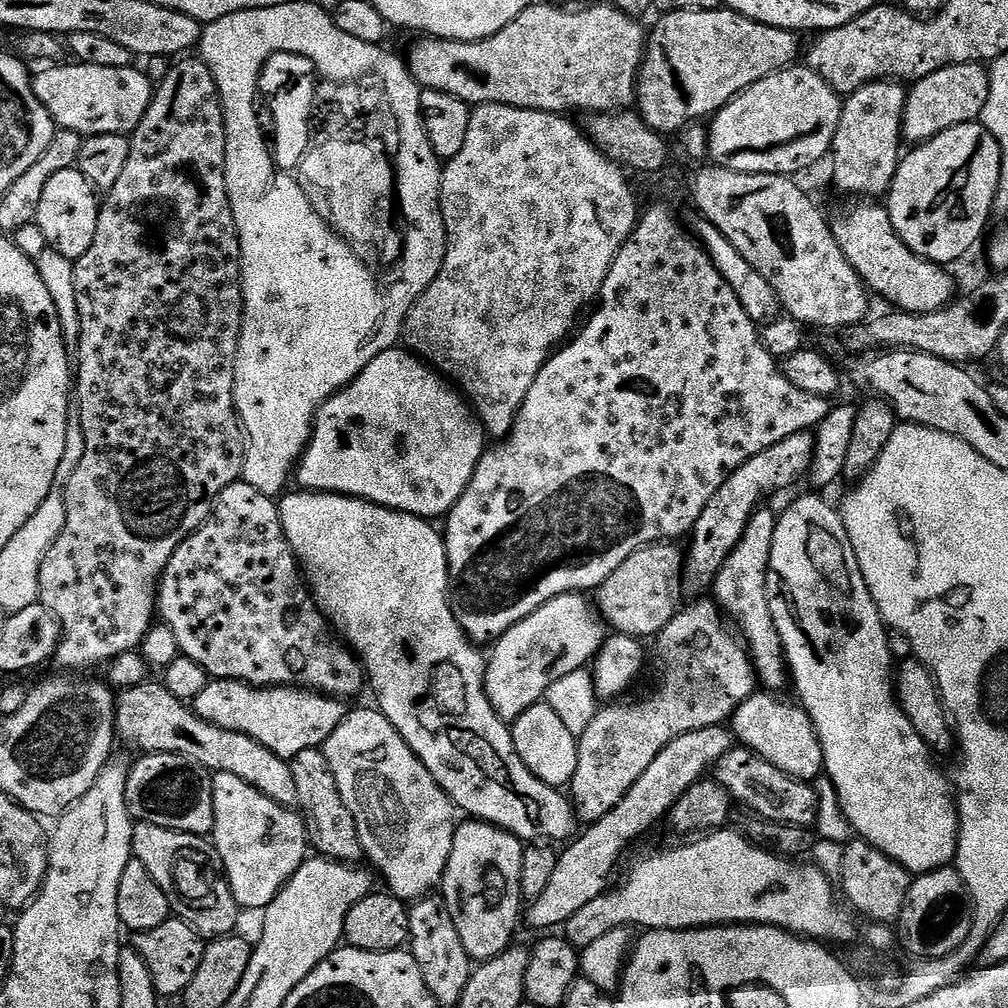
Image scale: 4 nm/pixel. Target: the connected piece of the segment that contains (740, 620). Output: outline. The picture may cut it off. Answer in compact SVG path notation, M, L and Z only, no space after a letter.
M768 506L757 508L738 546L734 548L714 581L714 599L726 613L727 619L738 629L746 645L748 659L756 669L757 681L768 690L780 690L776 688L789 687L790 684L790 669L787 660L784 659L784 647L774 626L768 601L770 550L774 542L777 519L777 513L772 513Z

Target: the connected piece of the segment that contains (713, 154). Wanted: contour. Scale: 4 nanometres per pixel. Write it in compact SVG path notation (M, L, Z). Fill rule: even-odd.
M789 66L754 82L711 117L712 125L706 128L708 156L717 165L736 172L795 177L795 172L814 167L823 156L825 159L831 153L841 107L841 93L834 91L814 69Z

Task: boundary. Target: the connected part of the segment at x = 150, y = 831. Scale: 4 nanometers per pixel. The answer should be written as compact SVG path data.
M137 823L132 829L132 855L142 862L142 866L146 866L146 870L150 870L150 878L162 886L162 894L166 894L173 913L185 920L205 941L216 940L219 936L231 936L237 931L236 923L242 915L241 909L230 890L228 877L224 874L216 849L205 837L166 830L153 824Z

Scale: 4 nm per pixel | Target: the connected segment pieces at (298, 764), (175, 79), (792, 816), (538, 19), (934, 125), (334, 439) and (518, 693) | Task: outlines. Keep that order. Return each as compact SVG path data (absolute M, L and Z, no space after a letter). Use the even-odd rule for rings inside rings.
M320 748L302 750L290 762L296 787L296 804L305 821L310 825L310 844L316 848L321 857L339 860L341 864L355 865L356 859L364 856L364 847L360 845L358 830L350 810L342 802L342 794L338 794L338 782L326 762Z
M180 58L180 59L177 59L177 60L176 60L176 61L175 61L175 63L173 63L173 64L176 64L176 63L177 63L177 64L176 64L176 65L174 65L174 66L173 66L173 68L172 68L172 69L170 69L170 70L169 70L169 72L168 72L168 73L166 73L166 74L165 74L165 76L164 76L164 81L162 81L162 82L161 82L161 84L160 84L160 81L159 81L159 84L158 84L158 87L157 87L157 88L156 88L156 89L155 89L155 92L154 92L154 95L153 95L153 97L152 97L152 101L151 101L151 102L150 102L150 106L149 106L149 107L148 107L148 109L147 109L147 110L146 110L146 114L145 114L145 115L144 115L144 117L143 117L143 118L142 118L142 122L138 122L138 126L137 126L137 127L136 127L136 129L134 129L134 130L133 130L133 132L131 132L131 133L130 133L130 139L131 139L131 141L132 141L132 145L131 145L131 146L130 146L130 158L126 158L126 170L122 170L122 174L121 174L121 175L120 175L120 176L119 176L119 178L118 178L118 182L114 182L114 186L113 186L113 187L112 187L112 188L109 188L109 189L107 189L107 192L106 192L106 195L105 195L105 196L108 196L108 197L106 197L106 198L105 198L105 197L103 197L103 200L102 200L102 203L101 203L101 205L100 205L100 217L99 217L99 218L98 218L98 230L94 230L94 242L90 242L90 250L86 250L86 254L82 254L82 258L81 258L81 259L80 259L80 260L78 260L78 261L75 261L75 264L74 264L74 294L75 294L75 295L76 295L76 302L77 302L77 304L78 304L78 318L79 318L79 319L80 319L80 346L79 346L79 349L78 349L78 355L80 355L80 357L78 357L78 358L77 358L77 360L76 360L76 357L75 357L75 360L74 360L74 404L75 404L75 407L76 407L76 404L77 404L77 406L78 406L78 407L80 407L80 432L81 432L81 434L82 434L82 435L84 435L84 449L82 449L82 450L81 450L81 452L80 452L80 461L78 461L78 462L77 462L77 464L76 464L76 469L74 469L74 470L73 470L73 472L72 472L72 473L70 473L70 474L69 474L69 476L68 476L68 485L66 485L66 486L65 486L65 488L64 488L64 529L62 529L62 530L61 530L61 532L60 532L60 533L58 533L58 534L57 534L57 536L56 536L56 541L55 541L55 540L54 540L54 539L53 539L53 540L52 540L52 541L51 541L51 543L49 543L49 545L48 545L48 553L47 553L47 554L45 554L45 556L44 556L44 557L43 557L43 558L42 558L42 566L41 566L41 567L40 567L40 599L39 599L39 603L41 603L41 604L43 604L43 605L44 605L44 607L45 607L45 608L48 608L48 609L49 609L49 610L50 610L50 611L52 611L52 615L53 615L53 616L55 616L55 618L56 618L56 621L57 621L57 622L58 622L58 623L59 623L59 624L60 624L60 627L61 627L61 629L62 629L62 639L61 639L61 641L60 641L60 645L58 645L58 646L57 646L57 647L56 647L56 655L55 655L55 657L54 657L54 660L55 660L55 663L57 663L57 662L58 662L58 663L60 663L60 664L61 664L61 666L62 666L62 667L64 667L64 668L96 668L96 667L98 667L98 666L99 666L99 664L103 664L103 666L104 666L104 665L107 665L107 664L108 664L108 663L109 663L109 662L111 662L111 661L113 661L113 660L116 660L116 659L117 659L117 658L118 658L118 656L119 656L119 655L122 655L122 654L126 654L126 653L127 653L127 652L135 652L135 651L137 651L137 649L139 649L139 648L140 648L140 647L141 647L141 645L143 645L143 643L144 643L144 640L145 640L145 639L146 639L146 638L147 638L147 637L148 637L148 631L149 631L149 630L151 630L151 629L152 629L152 627L154 627L154 617L155 617L155 616L156 616L156 615L157 615L157 612L158 612L158 588L157 588L157 584L158 584L158 581L159 581L159 579L160 579L160 575L162 575L162 573L163 573L163 572L164 572L164 568L165 568L165 566L166 566L166 565L168 565L168 563L169 563L169 562L170 562L170 558L171 558L171 557L172 557L172 555L173 555L173 554L174 554L174 550L178 550L178 546L179 546L179 545L180 545L180 542L181 542L181 537L184 537L184 538L187 538L187 537L189 537L189 536L192 536L192 535L193 535L193 534L194 534L194 533L196 533L196 532L197 532L197 531L198 531L198 530L199 530L199 529L200 529L200 528L201 528L201 526L203 526L203 525L204 525L204 524L205 524L205 523L206 523L206 521L207 521L207 520L208 520L208 516L209 516L209 514L210 514L210 513L212 513L212 506L213 506L213 504L215 504L215 503L216 503L216 499L217 499L217 498L218 498L218 494L222 494L222 490L226 490L226 486L230 486L230 485L231 485L231 484L234 484L234 483L237 483L237 481L239 481L239 480L240 480L240 479L241 479L241 477L243 477L243 474L244 474L244 454L245 454L245 451L246 451L246 437L245 437L245 434L244 434L244 430L243 430L243 428L241 428L241 426L240 426L240 418L239 418L239 416L237 416L237 415L236 415L236 403L235 403L235 402L234 402L234 394L233 394L233 393L232 393L232 391L233 391L233 390L234 390L234 378L235 378L235 377L236 377L236 351L237 351L237 350L238 350L238 342L239 342L239 341L240 341L240 324L241 324L241 322L242 322L242 321L244 321L244 296L243 296L243 294L241 294L241 293L240 293L240 239L239 239L239 238L238 238L238 230L237 230L237 229L236 229L236 223L235 223L235 222L234 222L234 214L233 214L233 213L232 213L232 211L231 211L231 210L230 210L230 198L229 198L229 197L228 197L228 195L227 195L227 194L226 194L226 178L225 178L225 177L224 177L224 167L225 167L225 166L226 166L226 126L225 126L225 125L224 125L224 111L223 111L223 110L222 110L222 102L221 102L221 101L220 101L220 95L219 95L219 94L218 94L218 86L217 86L217 85L216 85L216 83L215 83L215 82L214 82L214 78L213 78L213 77L212 77L212 75L211 75L211 74L210 74L210 70L209 70L209 69L208 69L208 68L207 68L207 67L206 67L206 66L205 66L205 64L204 64L204 62L203 62L203 60L201 60L201 59L199 59L199 58L193 58L193 60L188 60L188 59L192 59L192 58ZM179 524L180 524L180 532L181 532L181 533L180 533L180 534L179 534L179 535L180 535L180 536L181 536L181 537L180 537L180 536L179 536L179 535L177 535L177 536L168 536L168 535L170 535L170 534L171 534L171 532L172 532L172 531L174 531L174 530L175 530L175 528L176 528L176 527L178 527L178 526L179 526Z
M734 746L718 761L714 779L721 784L737 805L745 804L761 820L773 820L799 828L812 828L820 816L820 796L806 780L787 776L778 766L766 762L757 752L743 746Z
M533 3L532 7L522 10L514 22L510 22L498 34L481 40L442 40L439 38L420 38L416 45L406 55L408 73L424 90L438 90L442 94L450 94L470 106L477 104L505 104L526 110L539 112L555 112L557 114L573 114L572 112L588 112L587 114L623 112L636 104L636 81L640 79L640 66L644 62L646 47L646 28L639 24L639 19L633 18L620 8L613 8L611 3L596 4L593 8L584 8L581 12L567 12L564 8L555 8L552 4Z
M951 64L915 81L904 107L903 139L915 146L942 134L942 130L979 121L989 94L990 72L984 64Z
M397 346L378 354L378 358L374 358L374 362L370 362L370 366L366 366L366 370L362 370L362 374L354 377L345 388L340 389L335 396L330 397L318 409L312 438L294 469L294 480L300 483L297 485L301 489L310 492L337 492L339 496L356 496L359 500L369 500L372 504L383 508L392 508L395 512L405 512L411 516L444 518L458 502L458 498L462 498L478 462L484 457L486 451L484 440L486 441L484 425L474 415L473 409L466 403L465 397L435 368L429 366L419 356Z
M571 592L538 606L534 614L510 626L510 630L491 645L492 657L487 657L484 670L484 689L490 706L501 720L515 722L523 712L530 710L530 706L541 703L547 697L550 686L554 686L558 678L566 678L566 674L574 674L574 670L579 668L587 669L596 660L605 639L606 625L587 595Z

